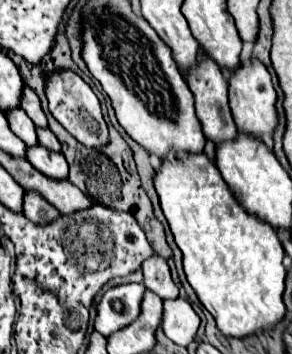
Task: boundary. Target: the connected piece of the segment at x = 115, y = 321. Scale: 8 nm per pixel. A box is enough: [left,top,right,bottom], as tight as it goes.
[94,284,146,338]

